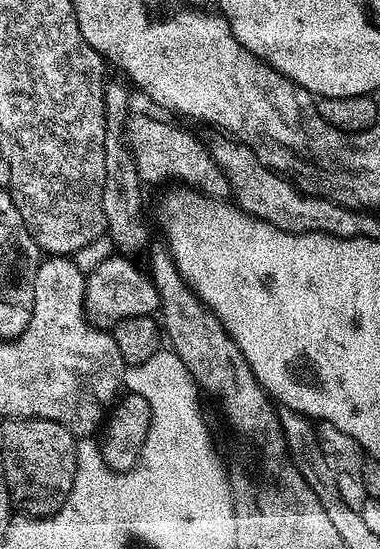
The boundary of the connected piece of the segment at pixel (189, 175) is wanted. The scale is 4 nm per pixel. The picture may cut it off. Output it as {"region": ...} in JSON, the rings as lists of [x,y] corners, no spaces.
{"region":[[[131,114],[126,121],[126,146],[136,161],[143,184],[171,182],[185,185],[215,201],[225,200],[230,195],[230,182],[226,180],[221,165],[211,157],[209,146],[174,123],[153,119],[150,115]]]}

